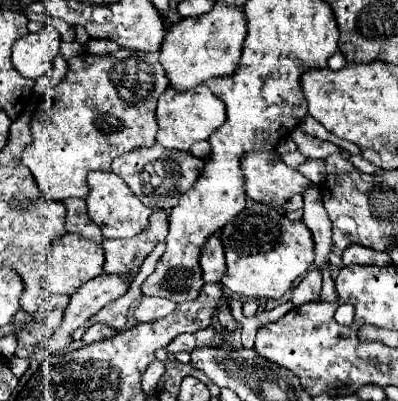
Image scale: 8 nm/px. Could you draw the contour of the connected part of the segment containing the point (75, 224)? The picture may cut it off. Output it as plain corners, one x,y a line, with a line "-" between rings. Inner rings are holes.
67,198
63,200
67,208
67,218
65,218
65,228
67,232
77,232
81,236
87,236
89,240
101,244
103,234
101,228
87,216
87,204
81,198

